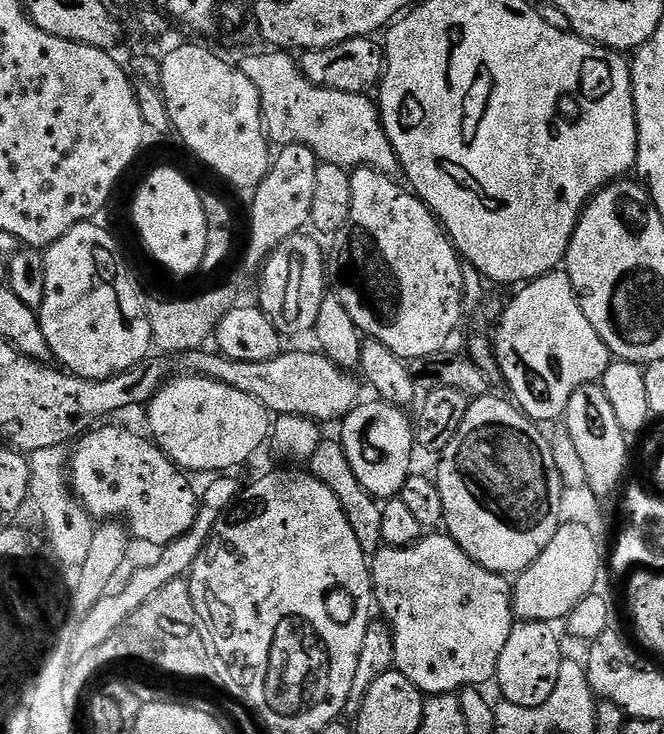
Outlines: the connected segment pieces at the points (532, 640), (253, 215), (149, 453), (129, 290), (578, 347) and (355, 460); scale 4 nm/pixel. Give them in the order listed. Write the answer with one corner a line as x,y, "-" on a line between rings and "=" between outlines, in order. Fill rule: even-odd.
520,622
515,625
506,641
506,650
498,658
495,683
500,683
500,696
517,706
536,707
547,701
558,681
560,639
548,622
=
285,144
273,155
272,165
268,167
266,178
251,193
252,209
249,210
248,216
252,221
248,224
248,248
244,260
245,272
255,277
263,267
264,261
267,260
270,253
281,245
286,238
299,236
309,227
312,215
310,206
314,206
314,181
318,175
318,161
314,150
310,150
301,144
=
100,428
91,432
75,441
70,452
70,487
89,515
100,522
119,518
130,525
133,537
161,546
185,536
190,526
194,526
198,492
188,488
186,481
176,480
182,476
181,469
171,463
147,435
135,436
128,428
=
96,222
74,226
58,242
43,253
46,270
46,294
38,310
42,334
50,342
53,357
73,376
87,380
105,380
122,374
140,363
153,347
151,324
145,308
145,297
140,297
140,288
120,253
120,244
=
567,271
548,272
545,276
528,281
517,292
520,293
505,306
504,313
500,316
500,325
496,328
496,365
500,367
503,383
508,383
508,388
512,391
511,399
521,412
537,422
556,422
567,413
574,390
603,381
614,357
606,342
598,338
598,330
590,326
590,318
582,314
582,306
=
372,398
369,404
364,403
357,403
343,417
338,439
346,450
346,458
350,458
350,466
358,482
362,482
372,496
383,502
399,497
406,478
413,475
414,424
410,416
408,420
409,413
395,404
387,404
379,398

